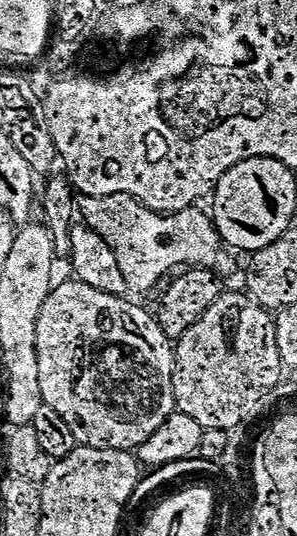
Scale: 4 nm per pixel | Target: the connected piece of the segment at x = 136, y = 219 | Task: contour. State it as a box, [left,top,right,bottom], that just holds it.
[78,193,232,294]

